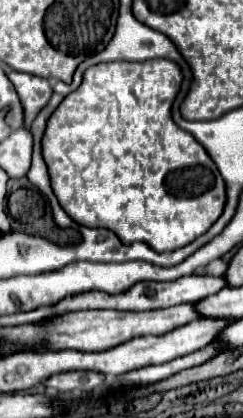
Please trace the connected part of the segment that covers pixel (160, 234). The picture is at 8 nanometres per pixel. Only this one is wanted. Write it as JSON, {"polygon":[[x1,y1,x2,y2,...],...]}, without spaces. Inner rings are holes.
{"polygon":[[145,60,145,62,105,62,105,64,95,64,85,70,81,86,67,94,63,102,57,106,57,110,49,116,49,124,45,126,45,134,41,140,41,154,49,170,49,180,51,188,61,204,61,208,71,216,81,226,91,226,91,228,107,228,117,234,117,238,123,244,135,244,135,242,145,242,149,248,155,252,171,252,177,250,179,246,189,244,191,240,199,238,205,234,211,224,221,216,223,206,225,206,225,182,215,166,215,162,209,158,205,148,185,130,181,130,173,120,171,120,171,104,175,100,175,94,179,92,181,86,181,70,175,62,171,60]]}

